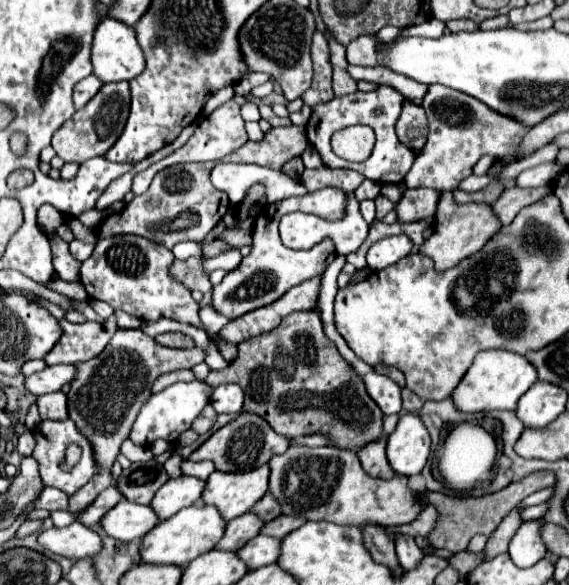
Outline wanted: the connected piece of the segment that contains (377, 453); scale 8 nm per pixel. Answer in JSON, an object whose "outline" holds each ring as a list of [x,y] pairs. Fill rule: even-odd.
{"outline":[[[382,436],[380,440],[376,440],[376,444],[364,446],[364,450],[358,452],[358,458],[362,462],[362,468],[368,472],[368,476],[390,480],[396,476],[396,472],[390,468],[384,448],[386,448],[386,438]]]}

